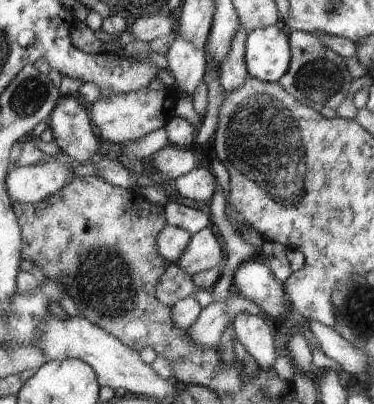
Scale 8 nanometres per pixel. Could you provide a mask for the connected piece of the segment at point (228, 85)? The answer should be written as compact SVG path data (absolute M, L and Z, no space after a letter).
M240 25L228 58L219 67L219 83L226 93L243 86L248 77L247 61L244 59L247 38L248 31Z

